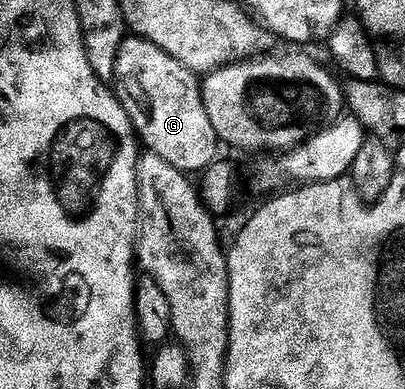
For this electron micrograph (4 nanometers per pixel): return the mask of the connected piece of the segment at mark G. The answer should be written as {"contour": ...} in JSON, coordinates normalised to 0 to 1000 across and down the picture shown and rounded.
{"contour":[[[338,93],[309,95],[286,129],[286,147],[274,152],[277,190],[286,198],[281,239],[301,270],[314,278],[316,298],[326,308],[326,332],[336,337],[353,383],[417,414],[430,432],[457,442],[474,437],[511,440],[526,424],[538,378],[538,357],[528,329],[519,319],[519,298],[509,298],[504,244],[486,193],[452,172],[449,165],[402,131],[390,113]]]}

